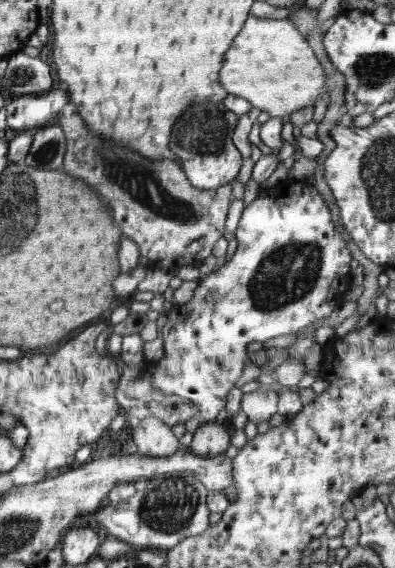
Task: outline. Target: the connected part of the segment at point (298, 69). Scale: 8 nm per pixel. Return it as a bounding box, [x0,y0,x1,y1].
[220,16,327,118]

